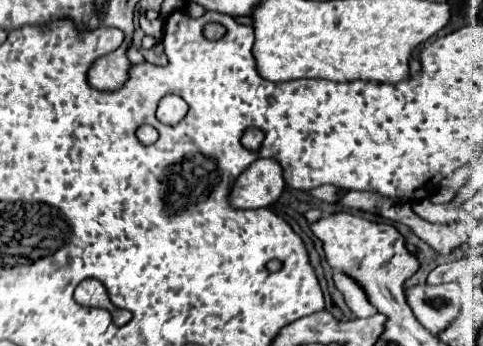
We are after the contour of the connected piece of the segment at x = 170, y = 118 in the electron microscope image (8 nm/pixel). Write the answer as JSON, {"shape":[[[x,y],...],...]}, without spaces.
{"shape":[[[165,96],[158,104],[156,117],[159,121],[167,121],[170,125],[174,125],[185,117],[188,108],[188,104],[179,96]]]}

